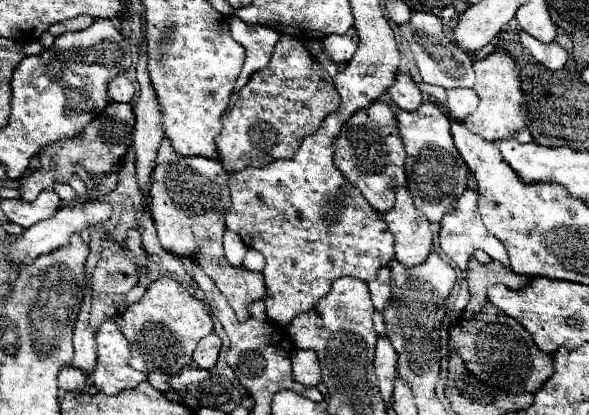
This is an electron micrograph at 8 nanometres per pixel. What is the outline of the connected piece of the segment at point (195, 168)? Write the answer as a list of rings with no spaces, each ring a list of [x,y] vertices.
[[[163,138],[157,150],[157,158],[155,158],[155,168],[151,174],[151,190],[149,190],[149,208],[151,208],[151,216],[159,234],[159,240],[163,244],[165,250],[169,250],[171,254],[179,256],[179,258],[189,258],[193,250],[197,250],[197,264],[201,266],[201,270],[205,270],[205,274],[209,278],[213,278],[215,286],[227,296],[229,304],[233,306],[237,320],[245,322],[247,320],[247,306],[255,300],[263,300],[265,298],[265,282],[263,282],[263,274],[261,272],[249,272],[245,268],[233,268],[227,264],[227,258],[223,256],[223,232],[225,232],[225,212],[227,208],[223,206],[223,198],[229,198],[229,182],[227,182],[229,174],[225,174],[225,170],[221,170],[221,162],[211,160],[211,158],[203,158],[203,156],[181,156],[173,150],[169,138]]]

